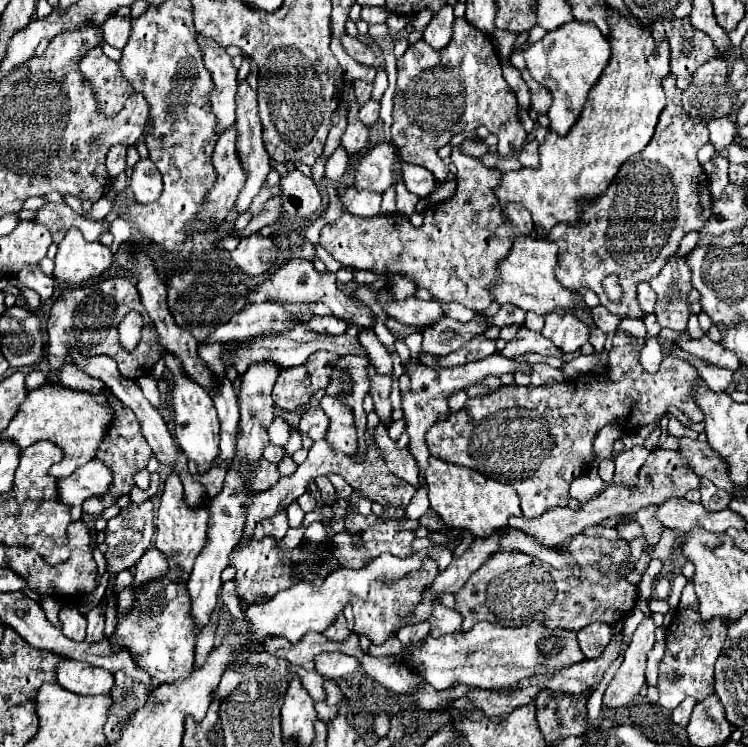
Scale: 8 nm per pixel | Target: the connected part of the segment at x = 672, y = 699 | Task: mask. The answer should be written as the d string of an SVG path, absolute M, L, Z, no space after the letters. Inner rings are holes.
M689 579L677 607L681 611L675 617L673 625L667 627L665 655L659 663L659 683L657 683L657 689L661 695L659 705L667 709L675 709L689 695L695 697L697 701L703 701L707 695L713 693L713 665L723 647L727 627L721 621L709 621L709 623L699 621L697 607L699 607L699 599L695 595L693 581ZM669 675L675 675L675 679L671 679Z

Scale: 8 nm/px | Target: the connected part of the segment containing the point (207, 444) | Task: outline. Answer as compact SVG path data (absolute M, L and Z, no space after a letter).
M161 349L161 357L165 361L167 373L173 377L171 385L171 407L173 407L173 421L175 421L175 437L179 447L183 449L183 453L187 455L187 459L195 461L199 465L199 473L205 473L213 459L219 453L219 421L217 421L217 411L213 407L213 401L209 397L207 391L203 391L203 387L199 387L199 383L195 383L185 371L183 371L183 363L179 363L179 359L175 359L175 355L167 353L167 349Z

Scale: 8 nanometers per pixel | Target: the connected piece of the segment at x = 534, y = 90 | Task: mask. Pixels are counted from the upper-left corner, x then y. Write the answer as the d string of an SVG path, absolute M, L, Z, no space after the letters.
M527 69L521 71L521 77L525 79L525 83L527 83L529 89L531 89L531 107L533 107L537 113L547 113L549 107L551 107L551 101L553 101L551 91L549 91L547 87L543 87L541 83L537 83Z

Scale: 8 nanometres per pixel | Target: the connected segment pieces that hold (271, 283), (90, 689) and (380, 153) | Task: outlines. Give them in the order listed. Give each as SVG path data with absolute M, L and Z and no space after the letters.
M289 259L279 269L269 273L265 281L261 281L257 287L247 291L247 305L265 303L265 301L283 301L283 303L325 303L337 317L345 321L353 321L361 327L373 327L373 313L367 307L359 307L351 301L351 297L343 295L335 283L335 273L331 271L317 271L311 261L303 259Z
M61 659L57 667L57 681L75 693L81 695L97 695L109 693L113 687L113 675L105 669L91 667L87 663L79 663L73 659Z
M377 143L367 151L357 167L353 187L359 191L385 193L395 185L395 165L401 163L399 149L393 143Z

